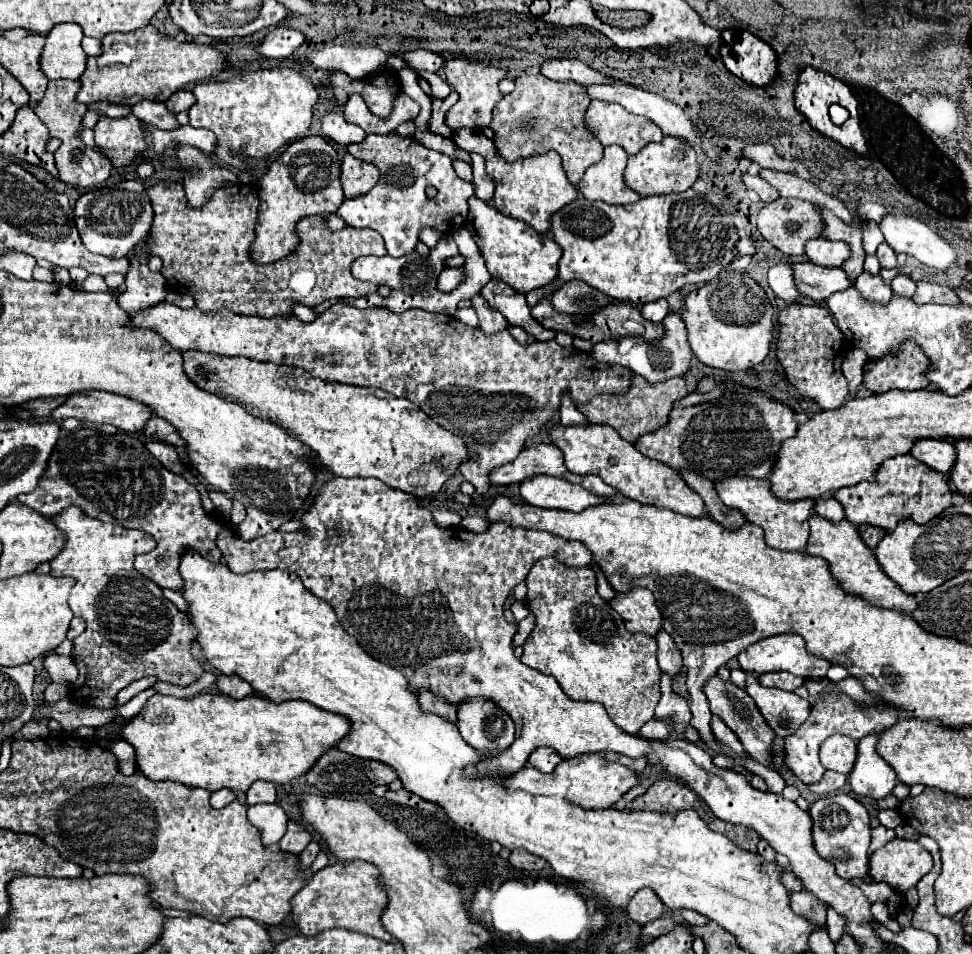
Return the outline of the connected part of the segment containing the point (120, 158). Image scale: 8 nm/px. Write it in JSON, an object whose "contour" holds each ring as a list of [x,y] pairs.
{"contour":[[[135,115],[123,119],[101,117],[93,131],[99,153],[105,155],[115,169],[131,165],[147,151],[145,133]]]}

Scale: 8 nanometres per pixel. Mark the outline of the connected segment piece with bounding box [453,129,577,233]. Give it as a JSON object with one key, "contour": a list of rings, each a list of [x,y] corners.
{"contour":[[[467,129],[455,131],[453,141],[467,153],[479,153],[487,159],[487,173],[497,185],[495,199],[493,199],[497,211],[501,211],[503,215],[509,215],[513,219],[529,223],[539,233],[549,233],[551,215],[555,211],[563,209],[573,199],[577,199],[577,189],[563,175],[561,159],[559,159],[559,155],[555,155],[555,151],[549,151],[539,157],[527,157],[527,159],[519,159],[515,163],[507,163],[497,153],[493,141],[487,139],[481,131],[467,131]]]}

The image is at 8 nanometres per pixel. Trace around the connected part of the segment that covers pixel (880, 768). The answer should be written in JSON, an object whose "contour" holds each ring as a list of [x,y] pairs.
{"contour":[[[869,735],[863,737],[857,745],[857,761],[853,771],[849,773],[849,783],[855,795],[883,799],[887,797],[893,787],[899,783],[891,765],[883,761],[883,757],[875,751],[877,737]]]}

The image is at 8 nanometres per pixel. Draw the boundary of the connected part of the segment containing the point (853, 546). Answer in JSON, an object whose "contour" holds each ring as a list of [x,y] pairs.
{"contour":[[[811,515],[809,519],[811,525],[811,535],[805,547],[805,553],[813,555],[813,557],[821,557],[829,563],[829,571],[835,577],[835,581],[841,585],[841,589],[845,589],[847,595],[855,595],[861,597],[877,607],[883,609],[895,609],[895,611],[905,611],[905,613],[913,613],[913,609],[917,607],[915,597],[907,595],[905,591],[901,591],[879,567],[877,559],[873,557],[871,549],[867,549],[867,545],[863,543],[863,539],[859,537],[857,529],[847,521],[841,519],[839,523],[833,523],[829,519],[823,519],[819,515]]]}

